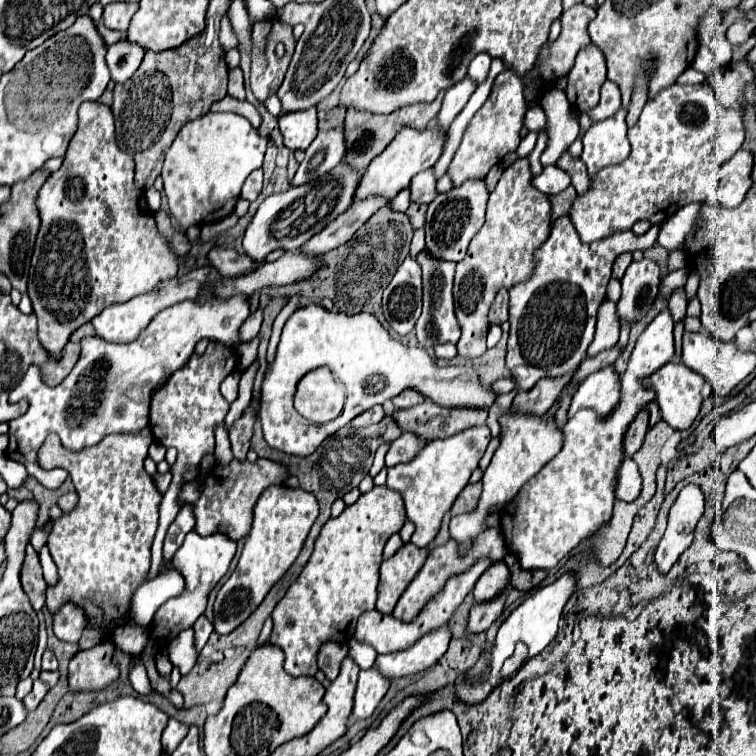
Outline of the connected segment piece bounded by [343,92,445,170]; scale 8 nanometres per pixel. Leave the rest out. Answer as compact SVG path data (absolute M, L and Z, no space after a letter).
M439 92L439 96L429 102L429 104L413 104L413 106L407 106L407 108L399 108L391 114L361 114L361 112L355 112L355 110L347 110L347 116L345 116L345 156L343 156L343 164L351 166L353 170L365 170L371 160L375 156L379 156L385 146L403 130L403 128L415 128L415 130L425 130L427 124L435 118L435 114L439 112L441 108L441 100L443 100L443 94L445 92Z

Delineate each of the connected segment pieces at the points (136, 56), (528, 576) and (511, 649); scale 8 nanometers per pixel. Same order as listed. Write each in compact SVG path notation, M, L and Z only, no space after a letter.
M121 38L119 42L109 46L107 52L107 66L111 72L111 80L115 82L125 82L129 76L139 68L143 60L145 48L139 44L131 44L127 38Z
M507 554L503 560L505 560L507 566L509 566L513 588L517 588L517 590L521 590L521 592L533 590L533 588L547 576L545 570L523 570L515 554Z
M567 570L559 580L555 580L553 584L549 586L543 586L539 588L531 598L527 598L519 608L515 608L509 618L503 622L503 626L499 628L497 632L497 638L495 638L495 646L491 650L491 672L489 676L483 680L483 682L477 682L475 686L465 686L459 680L455 680L455 686L457 686L457 696L461 702L467 702L467 704L477 704L481 700L487 698L487 694L493 690L495 684L499 684L505 676L503 676L503 666L505 666L505 660L509 656L515 654L515 648L519 642L527 644L527 658L543 652L557 636L559 632L559 620L561 620L561 614L563 614L563 608L565 604L569 602L569 598L575 594L575 586L577 586L577 572L575 570Z

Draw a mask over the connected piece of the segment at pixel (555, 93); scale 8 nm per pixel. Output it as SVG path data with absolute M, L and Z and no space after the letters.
M551 88L543 94L541 106L549 118L549 142L541 154L541 164L557 164L561 154L575 142L579 136L579 120L573 116L573 108L567 102L567 96L559 88Z

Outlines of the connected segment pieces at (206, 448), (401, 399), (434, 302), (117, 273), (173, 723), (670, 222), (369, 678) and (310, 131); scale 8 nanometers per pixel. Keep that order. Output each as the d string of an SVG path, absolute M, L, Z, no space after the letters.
M211 342L205 350L205 354L201 356L192 354L187 366L172 374L171 378L163 384L163 388L157 390L157 394L153 396L151 432L161 446L165 446L165 448L175 446L179 454L177 454L177 462L171 466L171 474L173 474L171 486L163 494L163 502L161 502L161 510L159 510L159 528L157 528L155 542L151 548L151 567L147 580L157 576L159 564L163 564L163 560L161 560L163 558L163 538L165 538L169 524L175 520L175 516L181 510L179 494L185 486L185 480L183 480L185 472L189 472L189 468L199 468L203 456L207 456L215 450L215 428L225 420L225 416L229 412L229 402L221 396L219 386L221 386L223 378L233 372L233 368L235 368L233 350L227 350L227 346L223 346L219 342Z
M407 388L399 396L393 398L393 404L395 404L395 408L411 408L411 406L421 404L423 400L425 400L425 396L421 396L421 392L417 392L413 388Z
M425 248L417 254L417 262L421 264L423 285L422 311L417 324L415 324L417 340L423 348L433 348L439 342L453 342L455 344L459 340L459 334L461 334L455 312L453 312L453 294L451 294L455 262L435 258Z
M83 102L79 108L77 132L69 140L63 164L45 180L35 200L41 228L31 256L29 298L39 318L39 340L53 356L59 356L73 330L89 322L109 304L155 292L159 282L171 280L177 274L177 256L155 232L153 212L145 204L145 194L133 184L133 168L133 156L121 152L117 146L111 108L101 102Z
M175 718L169 720L167 728L163 730L163 738L161 738L161 744L163 744L163 752L165 754L171 754L181 742L183 738L187 736L187 726Z
M691 203L681 207L671 218L663 222L661 234L657 242L667 250L681 250L685 252L685 240L691 232L693 224L697 221L701 204Z
M375 668L361 670L359 682L357 682L357 692L355 692L355 704L353 704L353 712L351 712L351 722L367 720L375 712L377 704L381 702L381 698L387 692L387 688L389 688L389 682L383 680L383 676L379 676L379 672L375 672Z
M317 108L283 112L279 116L279 128L285 138L285 146L291 150L307 148L317 136Z

